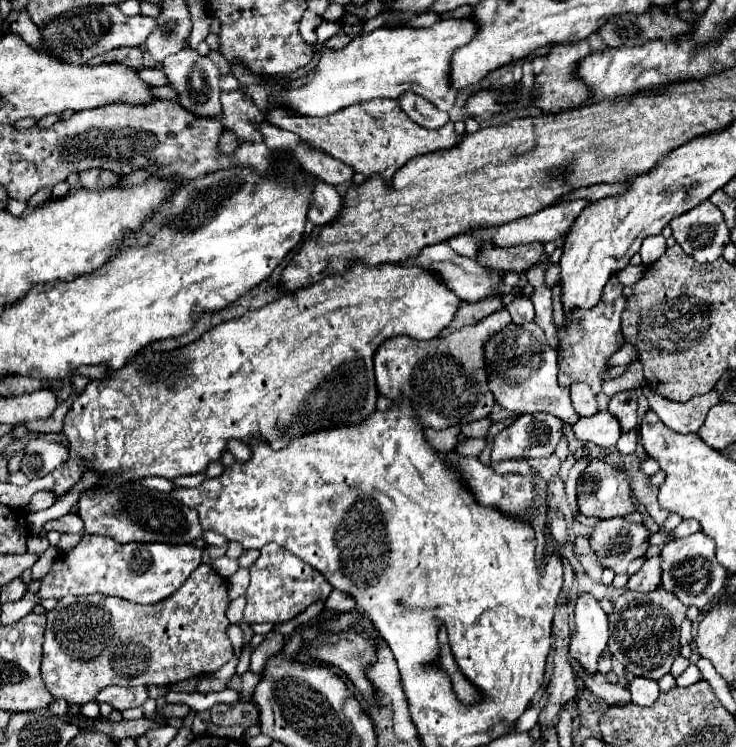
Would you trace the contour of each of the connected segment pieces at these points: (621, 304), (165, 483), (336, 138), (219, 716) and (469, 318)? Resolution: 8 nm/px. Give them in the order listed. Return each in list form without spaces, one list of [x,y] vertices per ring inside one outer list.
[[[616,277],[608,281],[604,287],[602,299],[596,307],[592,309],[576,309],[568,317],[562,311],[560,303],[560,287],[552,287],[552,299],[554,299],[554,323],[558,329],[560,337],[560,353],[558,353],[558,363],[560,363],[560,375],[558,383],[562,387],[570,387],[572,383],[588,383],[592,391],[598,395],[602,387],[602,375],[608,371],[606,359],[620,349],[620,343],[624,341],[624,335],[620,331],[620,317],[622,311],[626,309],[626,297],[622,295],[622,285]]]
[[[148,477],[148,479],[142,479],[142,485],[144,487],[148,487],[148,489],[158,489],[158,491],[166,491],[166,493],[170,493],[170,491],[174,491],[174,489],[178,489],[178,485],[174,483],[174,481],[168,481],[168,479],[160,479],[160,477]]]
[[[372,99],[336,111],[330,117],[300,117],[288,109],[270,109],[268,121],[280,129],[292,131],[308,141],[312,147],[340,159],[364,177],[380,175],[388,185],[392,175],[406,165],[406,161],[432,153],[436,149],[448,149],[452,143],[452,121],[444,127],[430,131],[416,125],[392,99]]]
[[[232,703],[232,705],[214,705],[210,709],[212,721],[220,727],[232,727],[232,725],[256,725],[258,723],[258,707],[254,703]]]
[[[486,297],[484,301],[476,301],[476,303],[460,303],[460,309],[456,311],[456,317],[452,319],[452,323],[442,331],[442,335],[452,333],[460,327],[466,325],[476,325],[478,321],[482,321],[484,317],[500,311],[504,307],[500,297]]]

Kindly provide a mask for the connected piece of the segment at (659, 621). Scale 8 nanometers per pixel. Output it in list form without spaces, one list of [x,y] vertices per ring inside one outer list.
[[[658,587],[652,593],[626,591],[618,597],[610,613],[610,641],[608,651],[616,657],[634,677],[660,679],[670,671],[672,661],[680,653],[680,623],[686,617],[684,607],[674,593]]]

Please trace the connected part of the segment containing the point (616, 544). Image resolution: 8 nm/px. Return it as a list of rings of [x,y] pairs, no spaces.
[[[628,517],[602,519],[592,529],[590,547],[596,557],[604,561],[604,567],[614,569],[614,573],[624,573],[628,563],[644,557],[650,543],[650,531],[644,523],[632,521]]]

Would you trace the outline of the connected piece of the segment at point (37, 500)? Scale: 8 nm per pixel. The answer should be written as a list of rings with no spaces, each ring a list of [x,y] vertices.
[[[44,491],[34,493],[34,495],[30,497],[30,501],[28,501],[28,511],[30,511],[30,513],[36,513],[36,511],[42,511],[42,509],[52,507],[52,505],[54,505],[54,499],[52,499],[52,497],[46,497],[46,495],[48,495],[48,493],[44,493]]]

